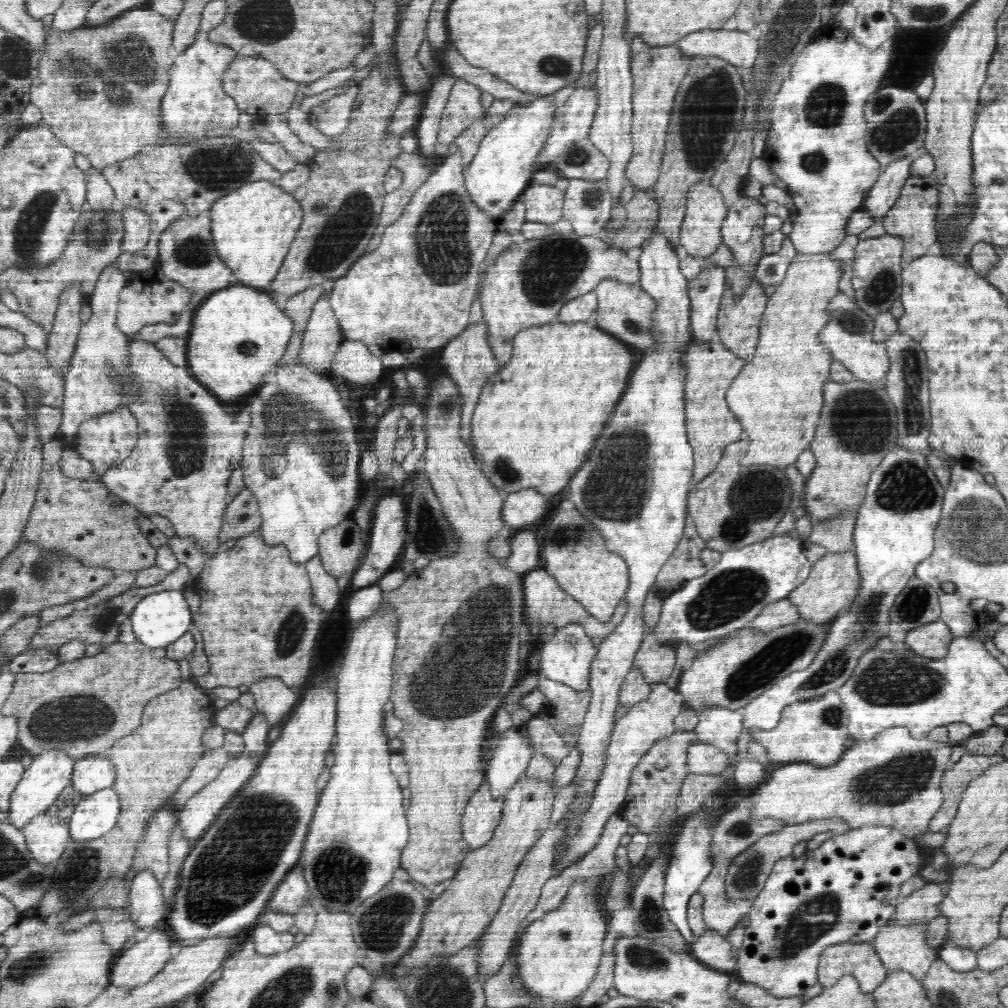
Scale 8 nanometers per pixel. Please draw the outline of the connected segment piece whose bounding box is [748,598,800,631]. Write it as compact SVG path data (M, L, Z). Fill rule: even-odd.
M787 598L768 604L762 612L748 624L754 630L774 630L792 622L798 622L800 615L797 606L794 606Z

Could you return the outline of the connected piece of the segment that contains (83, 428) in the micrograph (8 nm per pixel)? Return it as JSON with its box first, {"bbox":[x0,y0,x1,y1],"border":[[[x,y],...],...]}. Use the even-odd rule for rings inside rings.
{"bbox":[58,408,139,476],"border":[[[128,408],[116,409],[115,412],[102,413],[98,417],[87,418],[79,426],[76,436],[68,441],[59,434],[58,438],[64,446],[70,446],[82,458],[92,464],[95,476],[102,476],[111,466],[128,458],[132,449],[136,446],[139,437],[138,423],[135,416]]]}

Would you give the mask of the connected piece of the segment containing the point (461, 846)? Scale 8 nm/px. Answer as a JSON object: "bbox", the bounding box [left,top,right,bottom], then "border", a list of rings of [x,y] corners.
{"bbox":[384,370,525,888],"border":[[[443,370],[437,377],[431,380],[428,387],[428,395],[426,402],[421,404],[422,409],[425,412],[425,434],[426,434],[426,451],[423,453],[421,466],[426,474],[426,478],[430,481],[436,497],[442,506],[445,516],[448,518],[448,522],[452,528],[454,528],[455,534],[461,539],[461,549],[454,554],[454,556],[446,556],[446,558],[439,558],[435,561],[430,561],[430,564],[422,570],[414,571],[412,574],[406,576],[402,585],[396,587],[391,591],[384,591],[384,607],[392,605],[393,612],[396,612],[396,633],[397,633],[397,648],[394,654],[393,666],[392,666],[392,686],[389,694],[389,700],[393,702],[393,713],[396,718],[399,718],[403,722],[403,728],[398,733],[398,738],[403,743],[401,754],[404,755],[405,761],[408,762],[408,768],[410,770],[409,786],[410,788],[410,806],[406,808],[406,818],[408,818],[409,837],[407,845],[403,848],[401,854],[401,867],[408,872],[410,878],[416,880],[420,884],[423,884],[429,888],[439,882],[445,881],[446,883],[451,878],[455,877],[456,871],[459,869],[459,865],[467,856],[467,853],[471,848],[464,842],[462,828],[460,828],[460,820],[462,820],[462,814],[464,814],[464,806],[468,804],[468,798],[480,788],[480,782],[484,782],[484,764],[482,764],[482,742],[486,740],[486,730],[492,730],[492,726],[486,726],[486,722],[490,722],[494,718],[494,712],[498,710],[502,698],[504,698],[510,688],[517,684],[518,672],[520,670],[520,664],[518,664],[518,650],[521,646],[518,646],[518,638],[520,638],[520,628],[522,628],[522,613],[525,612],[524,606],[524,595],[523,595],[523,584],[524,578],[518,574],[514,574],[514,571],[510,572],[508,567],[504,567],[504,560],[502,558],[496,558],[490,556],[486,551],[486,546],[490,540],[494,540],[496,536],[502,536],[503,531],[511,536],[514,532],[512,528],[508,528],[507,523],[504,522],[503,518],[503,506],[505,502],[505,495],[499,490],[496,490],[495,486],[487,479],[487,475],[480,470],[480,467],[475,463],[473,454],[468,448],[468,445],[464,442],[464,439],[460,436],[460,414],[461,414],[461,398],[460,391],[456,388],[456,384],[452,380],[452,377]]]}

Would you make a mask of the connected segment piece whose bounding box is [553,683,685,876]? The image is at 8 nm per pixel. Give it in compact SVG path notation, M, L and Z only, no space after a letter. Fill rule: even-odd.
M651 683L648 698L634 704L624 716L615 722L608 748L604 752L606 753L606 762L604 762L604 770L600 774L601 780L596 787L591 805L587 808L587 813L583 816L582 822L576 830L576 834L570 838L568 848L564 850L560 864L553 866L554 876L558 875L568 865L574 864L598 842L606 821L621 808L627 788L630 786L632 769L657 740L664 738L664 736L670 736L677 731L675 718L685 708L684 704L685 702L676 688L669 688L665 683Z

